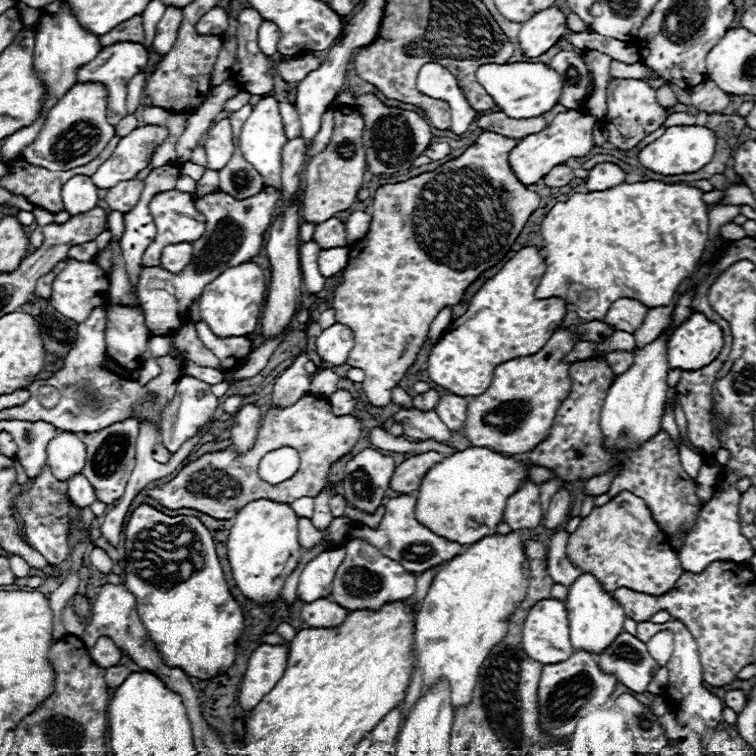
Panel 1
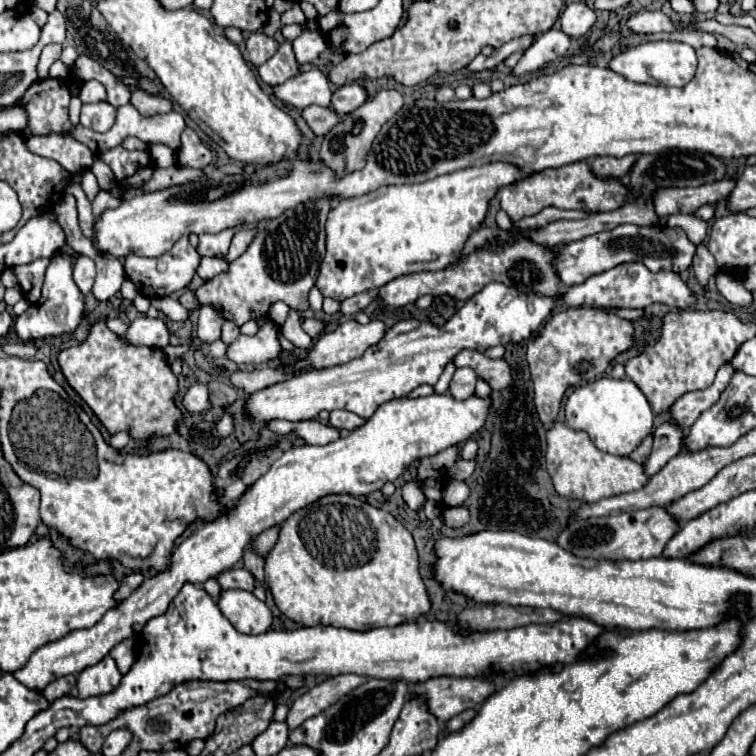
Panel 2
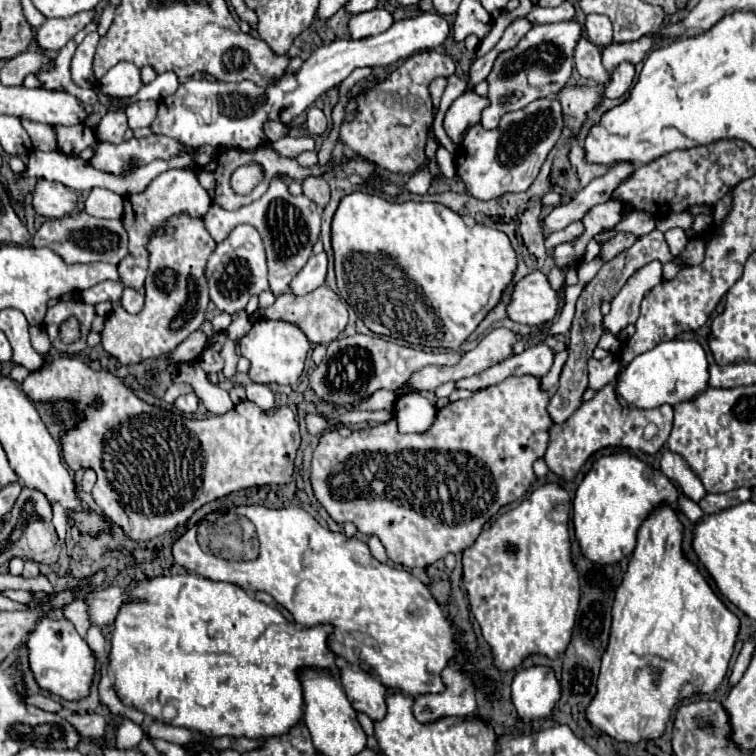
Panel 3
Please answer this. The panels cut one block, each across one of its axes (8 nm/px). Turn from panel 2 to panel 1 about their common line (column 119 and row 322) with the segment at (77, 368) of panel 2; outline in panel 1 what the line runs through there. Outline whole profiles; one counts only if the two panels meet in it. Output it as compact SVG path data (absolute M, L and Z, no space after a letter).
M492 112L488 116L482 116L476 120L476 124L482 128L482 130L488 130L488 132L482 132L478 136L478 140L456 160L450 160L446 164L442 164L440 168L436 168L434 172L424 172L420 176L414 176L406 182L398 182L398 184L384 184L376 190L374 194L374 204L372 204L372 222L370 222L370 228L366 232L366 236L362 240L358 240L356 244L350 246L350 258L348 258L348 266L342 270L342 284L336 288L334 292L334 302L332 302L332 308L334 308L334 316L336 316L336 322L338 324L344 324L352 330L354 334L354 348L350 352L347 364L354 368L360 368L365 373L364 382L361 383L361 394L365 399L365 402L374 407L383 407L386 404L390 404L392 400L392 388L396 384L400 384L400 380L404 378L406 370L414 364L416 360L416 354L420 352L426 336L428 336L428 330L430 330L430 324L432 320L436 318L436 314L440 312L440 308L444 306L452 306L452 304L458 304L460 298L464 296L466 288L488 268L492 268L494 264L500 262L500 258L504 258L510 250L510 246L514 244L514 240L518 238L518 234L522 232L526 220L530 218L530 214L538 208L540 204L540 196L536 192L530 192L512 172L510 164L508 164L508 154L510 150L518 144L518 140L530 136L530 134L538 134L540 130L548 128L548 122L538 116L538 118L530 118L530 120L514 120L510 116L506 116L504 112Z

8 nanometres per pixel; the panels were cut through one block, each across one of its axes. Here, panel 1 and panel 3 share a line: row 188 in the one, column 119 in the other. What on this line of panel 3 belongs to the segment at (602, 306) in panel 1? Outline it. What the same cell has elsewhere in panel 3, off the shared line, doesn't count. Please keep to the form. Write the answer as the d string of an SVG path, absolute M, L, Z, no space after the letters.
M176 574L176 576L154 576L146 580L136 580L130 584L126 592L128 600L120 606L118 616L112 624L112 634L110 634L110 656L108 656L108 666L114 674L114 690L120 698L122 704L134 706L136 710L148 714L154 720L162 720L162 708L164 704L172 704L176 708L176 718L170 720L174 726L182 726L188 730L198 730L208 738L214 736L246 736L246 738L268 738L268 736L280 736L288 732L296 722L300 722L302 712L304 712L304 702L302 702L302 686L298 680L298 670L304 666L322 666L326 670L332 670L338 674L338 666L334 664L334 652L328 648L328 634L332 632L332 626L314 626L314 628L298 628L296 624L288 622L276 608L256 602L250 598L240 586L230 584L230 582L214 582L196 574Z

